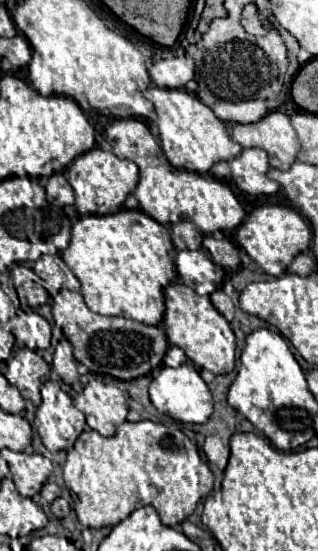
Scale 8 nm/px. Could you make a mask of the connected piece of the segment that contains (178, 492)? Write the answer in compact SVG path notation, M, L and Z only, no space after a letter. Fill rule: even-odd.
M153 420L123 422L123 424L117 426L117 434L111 436L111 438L105 438L105 436L101 436L101 434L95 432L95 430L85 430L85 432L77 438L73 450L67 454L67 462L63 464L63 480L65 480L65 484L67 484L69 492L71 492L71 498L73 498L73 502L75 502L77 520L79 520L83 526L87 526L87 528L115 526L115 524L123 522L133 510L137 510L137 508L141 508L141 506L147 506L147 504L149 504L149 506L155 506L155 510L157 510L157 514L159 514L159 518L161 518L161 522L163 522L165 526L179 526L187 516L193 514L197 502L213 490L213 472L209 470L209 466L205 464L205 460L199 456L199 450L197 450L197 446L195 446L195 442L189 440L179 428L167 428L167 426L163 426L163 424L159 424L159 422L153 422Z

